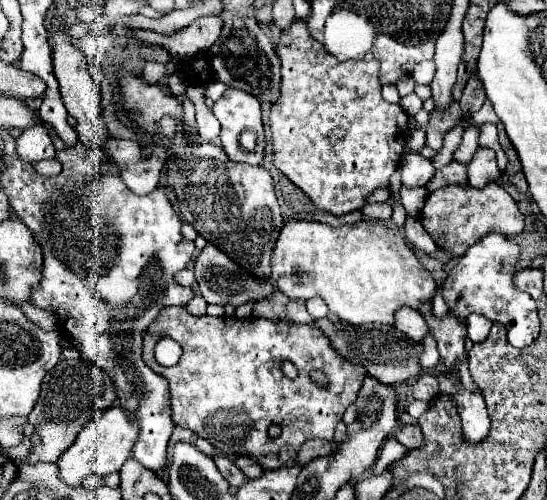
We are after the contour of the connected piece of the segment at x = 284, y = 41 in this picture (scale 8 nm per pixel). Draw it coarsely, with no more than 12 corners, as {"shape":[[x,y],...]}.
{"shape":[[282,32],[276,168],[344,216],[388,188],[410,130],[378,60]]}

